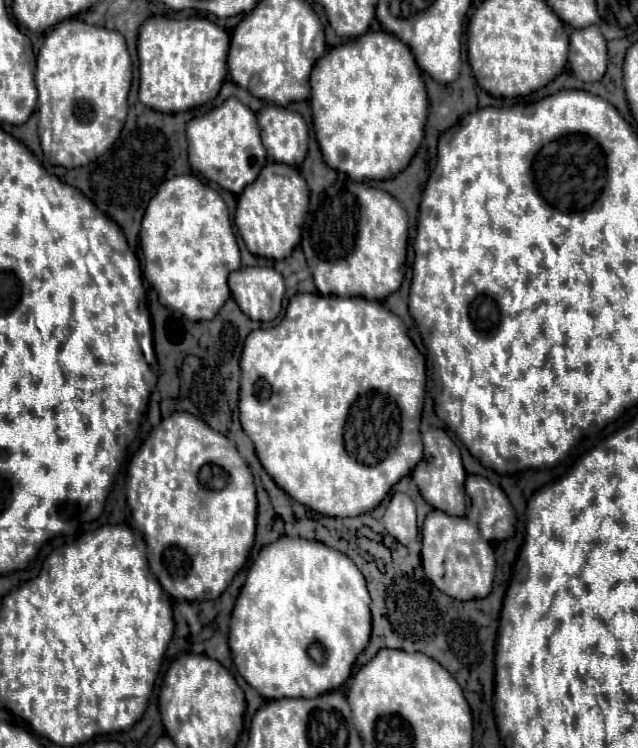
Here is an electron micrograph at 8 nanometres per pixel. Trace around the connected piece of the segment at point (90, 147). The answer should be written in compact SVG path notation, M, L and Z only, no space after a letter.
M72 18L72 20L60 22L58 26L54 26L54 30L50 30L46 34L46 40L44 40L36 60L36 88L38 88L38 116L40 116L38 134L43 151L42 165L49 174L56 176L54 172L50 172L50 168L56 168L56 166L62 168L62 173L72 168L86 166L86 164L94 162L98 156L102 156L106 150L110 150L110 146L116 142L118 134L122 132L122 126L124 126L124 120L126 120L126 114L128 114L130 84L132 84L132 60L130 60L130 54L128 54L128 48L126 48L126 40L120 32L106 30L104 26L90 26L82 20Z

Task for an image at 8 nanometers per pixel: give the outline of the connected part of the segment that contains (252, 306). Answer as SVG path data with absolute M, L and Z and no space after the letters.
M240 268L228 278L240 310L258 322L272 322L282 310L284 278L274 268Z

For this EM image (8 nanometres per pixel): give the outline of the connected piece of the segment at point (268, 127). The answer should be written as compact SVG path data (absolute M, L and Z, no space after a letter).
M268 104L258 112L258 126L268 158L300 166L308 152L308 126L298 112Z

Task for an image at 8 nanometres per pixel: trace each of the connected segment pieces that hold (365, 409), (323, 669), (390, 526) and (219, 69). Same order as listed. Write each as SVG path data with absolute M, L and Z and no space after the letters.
M296 294L278 326L248 334L240 366L242 428L254 442L264 470L296 502L338 518L368 514L422 460L418 426L424 406L425 358L410 340L406 324L380 302Z
M282 536L278 542L274 542L274 544L260 550L258 558L254 560L254 564L250 566L250 570L246 574L246 582L244 582L238 598L236 598L236 604L234 604L234 610L232 610L232 620L230 620L230 638L228 638L232 658L234 658L234 664L236 664L238 672L240 672L240 676L260 696L264 696L268 700L316 698L318 694L326 694L330 690L340 690L346 684L356 658L368 646L368 640L370 640L370 594L366 590L366 580L364 580L362 572L356 568L356 564L352 564L352 560L346 554L342 554L342 552L338 552L334 548L328 548L322 542L304 540L304 538L288 538L288 536Z
M394 494L390 500L390 506L384 514L384 526L390 536L394 536L398 542L408 546L418 538L418 526L416 526L416 508L414 502L406 494Z
M148 18L138 36L140 102L158 112L186 112L212 102L226 78L230 34L208 18Z

